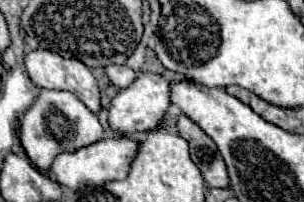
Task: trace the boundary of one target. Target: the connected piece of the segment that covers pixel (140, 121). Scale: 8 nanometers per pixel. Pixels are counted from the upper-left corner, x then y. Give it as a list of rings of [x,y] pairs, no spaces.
[[[141,72],[129,88],[119,90],[119,94],[111,100],[109,124],[115,130],[115,134],[137,136],[141,132],[157,128],[163,122],[169,106],[171,106],[171,82],[161,74]]]

